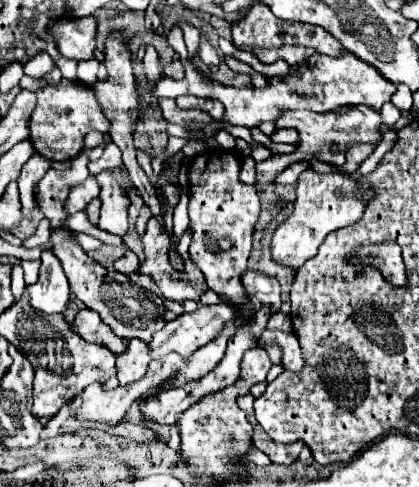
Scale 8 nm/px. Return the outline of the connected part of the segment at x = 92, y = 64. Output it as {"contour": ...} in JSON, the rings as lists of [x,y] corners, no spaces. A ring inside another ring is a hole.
{"contour":[[[82,61],[78,63],[78,79],[86,85],[96,83],[96,71],[98,71],[98,61]]]}

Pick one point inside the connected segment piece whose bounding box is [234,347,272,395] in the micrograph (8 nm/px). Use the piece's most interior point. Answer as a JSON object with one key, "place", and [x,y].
{"place":[255,365]}

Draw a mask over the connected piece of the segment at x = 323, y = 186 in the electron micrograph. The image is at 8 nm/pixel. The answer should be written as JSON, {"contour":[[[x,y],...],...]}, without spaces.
{"contour":[[[306,169],[298,177],[298,199],[294,203],[292,213],[276,227],[272,235],[272,259],[280,265],[288,265],[292,269],[300,269],[308,259],[318,253],[318,247],[326,239],[328,233],[348,227],[360,219],[366,203],[372,199],[372,191],[360,193],[356,189],[356,181],[346,177],[344,173],[328,173],[320,175],[312,169]]]}

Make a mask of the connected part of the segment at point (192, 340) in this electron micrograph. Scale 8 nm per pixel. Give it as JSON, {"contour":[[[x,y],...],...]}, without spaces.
{"contour":[[[222,301],[218,305],[200,305],[198,311],[184,313],[178,319],[168,321],[166,327],[160,329],[160,331],[156,331],[154,333],[154,339],[148,343],[150,353],[152,353],[152,359],[160,359],[166,353],[178,353],[184,359],[190,357],[196,349],[200,349],[202,345],[210,343],[214,339],[214,335],[224,327],[224,323],[230,321],[230,319],[236,319],[236,307],[232,307],[230,303]]]}

